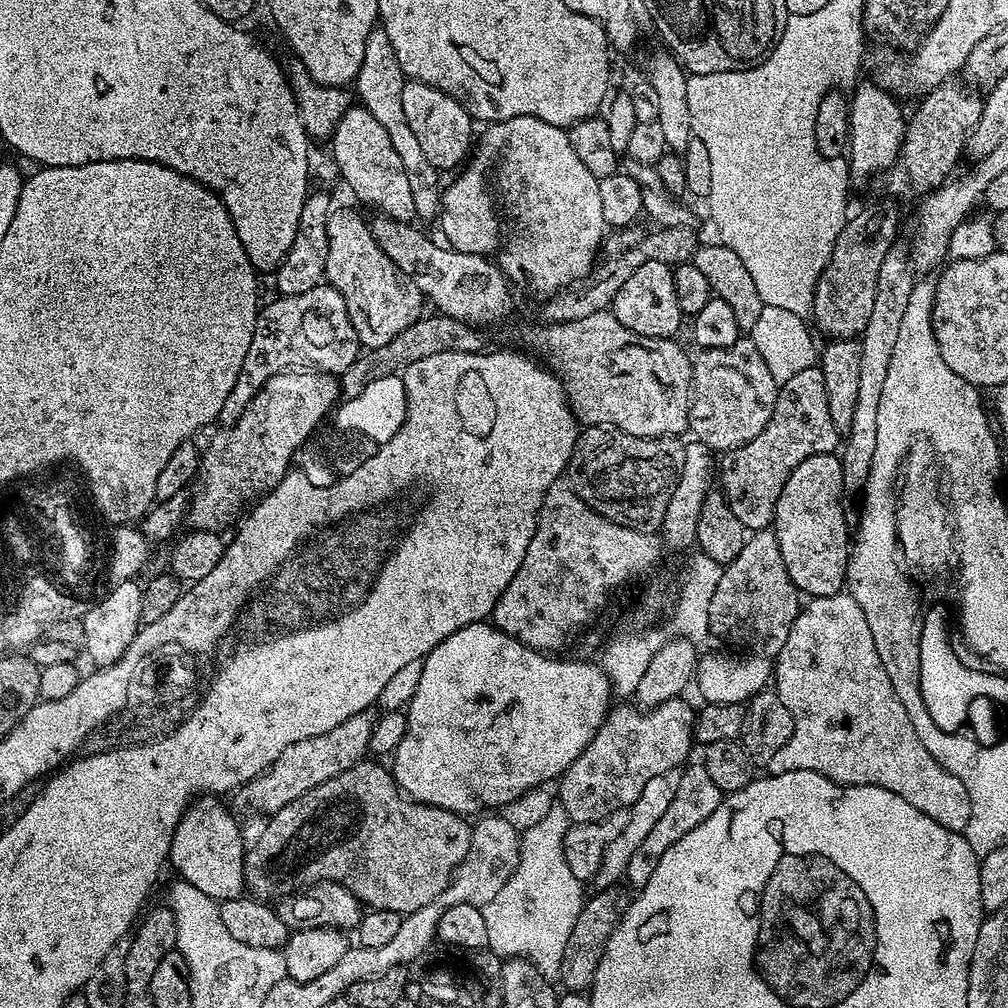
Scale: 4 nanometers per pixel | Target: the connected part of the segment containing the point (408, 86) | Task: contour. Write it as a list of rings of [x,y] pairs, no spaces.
[[[405,79],[402,86],[402,111],[406,114],[406,119],[410,122],[410,130],[414,130],[418,143],[422,146],[422,151],[426,153],[426,159],[435,168],[447,170],[447,168],[459,169],[461,165],[469,159],[474,148],[474,136],[472,140],[472,127],[474,121],[472,115],[463,108],[450,94],[438,90],[434,86],[426,86],[426,82]]]

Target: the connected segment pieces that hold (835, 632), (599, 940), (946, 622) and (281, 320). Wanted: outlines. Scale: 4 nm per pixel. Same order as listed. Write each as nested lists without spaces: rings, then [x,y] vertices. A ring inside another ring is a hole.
[[[842,590],[838,594],[829,596],[811,597],[801,607],[794,626],[790,626],[790,635],[787,636],[780,653],[774,658],[774,690],[794,718],[794,734],[790,734],[790,742],[786,742],[786,746],[778,746],[778,750],[774,750],[774,758],[770,758],[770,762],[766,766],[769,773],[810,770],[830,778],[836,784],[882,786],[882,790],[890,790],[894,794],[906,798],[906,802],[910,802],[910,806],[916,807],[917,810],[922,810],[922,814],[926,814],[926,818],[934,818],[934,822],[938,822],[938,826],[946,826],[946,830],[951,832],[963,833],[970,820],[970,810],[972,809],[970,794],[966,794],[966,786],[962,786],[962,782],[958,782],[958,778],[954,778],[954,774],[950,774],[950,770],[943,768],[930,754],[930,750],[926,750],[926,746],[922,746],[918,734],[914,734],[914,722],[910,722],[910,714],[906,714],[906,706],[902,706],[898,694],[894,694],[894,686],[882,666],[882,658],[878,658],[874,638],[870,635],[870,625],[866,623],[866,614],[862,614],[862,606],[858,606],[858,602],[854,602],[854,598],[848,595],[847,591]]]
[[[624,886],[602,888],[593,893],[593,896],[591,893],[585,899],[582,910],[578,914],[578,922],[574,922],[574,930],[566,942],[566,950],[562,950],[558,980],[565,984],[563,987],[569,992],[587,993],[591,989],[594,974],[598,970],[598,962],[602,962],[602,954],[606,950],[606,942],[610,934],[614,934],[622,914],[628,909],[630,903],[629,889]]]
[[[940,604],[931,605],[924,615],[923,628],[921,630],[919,642],[919,672],[924,685],[924,696],[927,697],[928,707],[931,711],[931,717],[934,724],[940,730],[948,728],[955,728],[959,725],[962,718],[965,718],[965,711],[969,707],[969,701],[976,694],[976,680],[973,674],[980,674],[974,672],[976,670],[976,657],[969,653],[964,656],[963,663],[957,663],[958,655],[954,654],[953,648],[949,647],[951,637],[946,635],[951,631],[951,619],[944,616],[944,606]],[[940,632],[944,632],[942,637],[939,636]]]
[[[327,282],[314,286],[314,290],[306,290],[303,294],[290,294],[289,296],[277,295],[268,305],[261,307],[256,314],[254,322],[254,338],[250,338],[250,350],[246,350],[246,358],[242,362],[242,370],[238,370],[238,382],[234,390],[230,390],[230,398],[226,398],[226,406],[222,406],[219,423],[227,426],[233,424],[242,414],[244,407],[258,394],[266,382],[279,372],[293,370],[315,370],[329,374],[345,372],[361,354],[360,339],[348,317],[346,302],[342,294]]]

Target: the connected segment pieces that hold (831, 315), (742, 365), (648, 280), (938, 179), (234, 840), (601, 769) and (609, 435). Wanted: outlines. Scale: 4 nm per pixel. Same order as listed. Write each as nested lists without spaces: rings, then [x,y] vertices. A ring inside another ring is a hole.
[[[896,202],[888,203],[892,204],[876,204],[873,208],[858,213],[857,216],[856,213],[849,215],[844,223],[842,234],[834,244],[830,262],[824,273],[820,275],[812,303],[810,320],[817,333],[825,332],[825,337],[847,340],[859,337],[866,330],[866,321],[870,319],[874,307],[874,294],[878,290],[878,270],[882,270],[882,258],[886,258],[886,254],[898,240],[896,231],[900,228],[901,205]]]
[[[740,338],[724,349],[697,351],[692,362],[692,404],[688,407],[691,435],[716,454],[750,442],[770,422],[777,391],[778,385],[752,339]]]
[[[646,262],[622,282],[618,294],[614,294],[610,311],[634,334],[663,340],[675,337],[680,328],[682,313],[678,304],[678,290],[674,290],[674,268],[666,262]]]
[[[945,82],[932,89],[919,101],[904,130],[904,141],[896,161],[886,169],[882,179],[888,183],[889,197],[897,201],[919,201],[939,188],[957,171],[956,163],[965,153],[968,134],[978,118],[982,118],[984,101],[963,83]],[[964,87],[964,88],[963,88]],[[976,96],[977,97],[976,97]],[[897,196],[897,197],[896,197]]]
[[[205,794],[189,803],[184,817],[174,830],[172,845],[168,851],[170,864],[176,867],[175,875],[202,890],[214,901],[229,900],[245,895],[244,854],[246,840],[232,817],[233,809],[224,805],[219,795]]]
[[[684,698],[667,700],[657,708],[647,710],[629,704],[620,702],[620,705],[617,703],[611,709],[600,729],[594,734],[593,740],[578,754],[577,760],[558,780],[560,785],[558,803],[566,810],[572,824],[589,824],[606,818],[609,812],[616,812],[619,808],[631,808],[638,794],[642,794],[646,782],[650,782],[650,778],[655,778],[658,774],[666,774],[666,770],[680,768],[689,759],[688,751],[694,748],[692,727],[696,725],[696,712],[684,701]]]
[[[592,426],[576,440],[576,449],[572,461],[568,463],[566,475],[572,488],[605,521],[621,526],[648,526],[652,519],[663,521],[666,514],[666,502],[670,502],[672,488],[678,482],[684,444],[670,436],[631,436],[617,428]]]

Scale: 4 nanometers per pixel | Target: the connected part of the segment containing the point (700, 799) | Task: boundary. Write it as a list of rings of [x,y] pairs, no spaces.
[[[689,763],[683,769],[682,782],[678,782],[678,791],[674,793],[674,799],[670,801],[666,814],[662,814],[662,818],[658,818],[657,824],[650,829],[650,834],[646,834],[646,839],[638,845],[638,850],[634,850],[634,854],[630,858],[626,880],[633,889],[644,888],[646,882],[650,882],[662,854],[666,854],[666,850],[670,850],[670,846],[674,846],[674,842],[678,842],[678,838],[682,838],[682,834],[690,834],[690,830],[694,830],[694,826],[698,826],[698,822],[706,822],[706,818],[710,818],[710,814],[714,814],[714,810],[718,810],[722,799],[718,786],[714,786],[710,774],[706,774],[703,763],[691,764]]]

